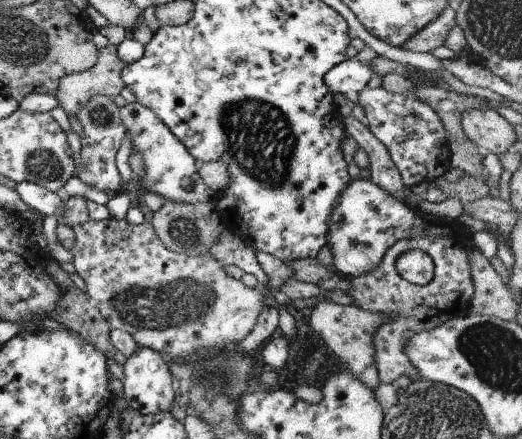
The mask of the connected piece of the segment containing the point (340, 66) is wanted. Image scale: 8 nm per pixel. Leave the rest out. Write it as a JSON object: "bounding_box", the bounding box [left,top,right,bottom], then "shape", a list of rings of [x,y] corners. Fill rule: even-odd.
{"bounding_box":[323,58,372,96],"shape":[[[346,58],[326,71],[323,83],[332,94],[346,95],[351,92],[355,96],[361,88],[367,86],[371,76],[372,69],[369,65],[356,59]]]}

